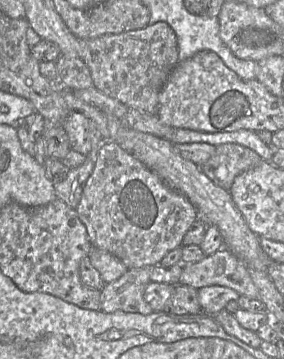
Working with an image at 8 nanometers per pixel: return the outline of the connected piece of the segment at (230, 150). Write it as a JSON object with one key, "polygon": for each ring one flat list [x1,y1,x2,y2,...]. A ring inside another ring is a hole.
{"polygon":[[225,143,215,148,214,155,199,168,215,185,226,191,230,190,239,174,262,161,256,152,239,144]]}

